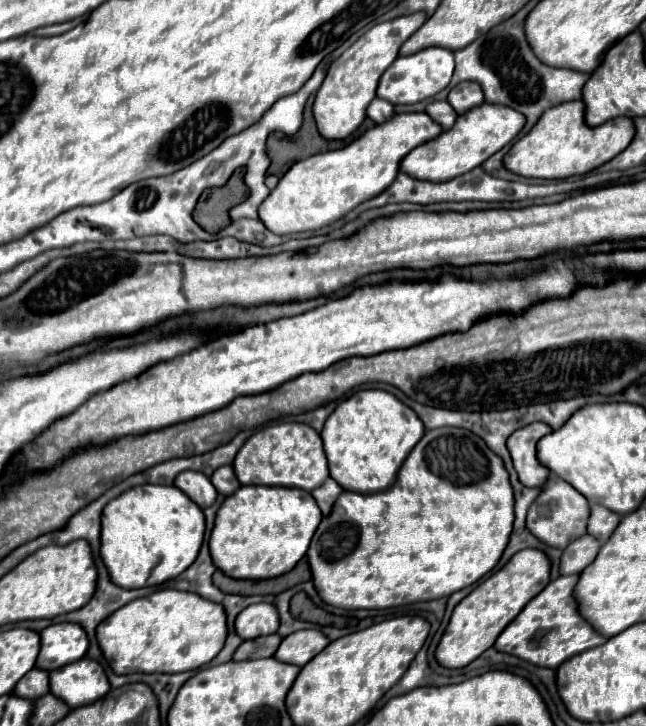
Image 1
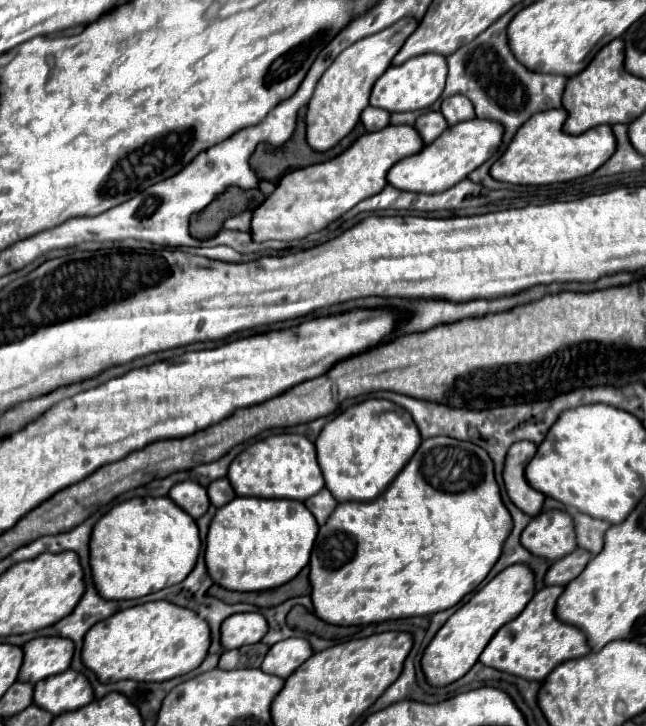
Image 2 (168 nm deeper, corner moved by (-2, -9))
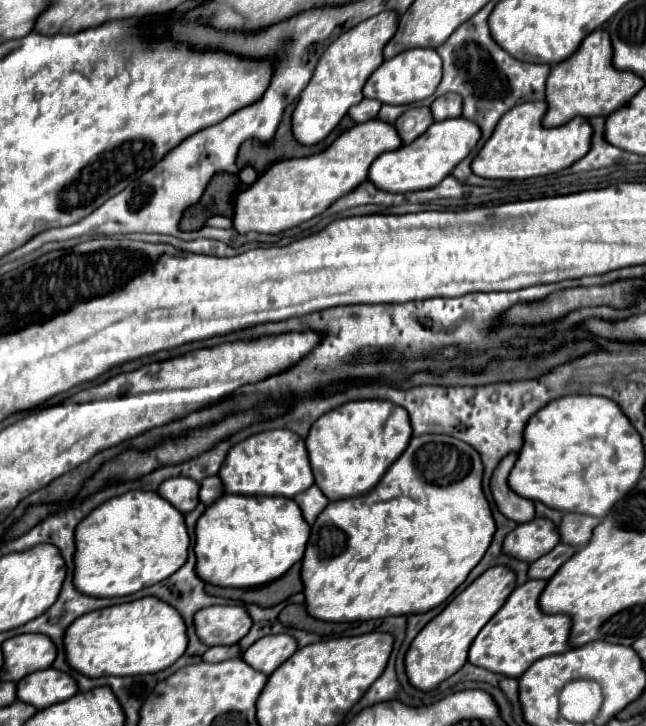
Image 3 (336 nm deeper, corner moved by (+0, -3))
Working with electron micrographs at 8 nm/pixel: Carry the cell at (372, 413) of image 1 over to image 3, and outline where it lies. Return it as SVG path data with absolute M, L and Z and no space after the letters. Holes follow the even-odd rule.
M350 401L322 415L306 437L316 485L330 501L358 497L376 487L388 467L404 453L412 439L408 411L390 401Z

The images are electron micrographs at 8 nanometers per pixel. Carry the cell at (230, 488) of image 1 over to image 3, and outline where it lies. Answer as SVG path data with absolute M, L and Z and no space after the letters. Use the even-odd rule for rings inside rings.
M218 475L216 477L206 477L200 483L200 501L202 503L212 505L222 495L224 495L224 485L222 485L222 479Z

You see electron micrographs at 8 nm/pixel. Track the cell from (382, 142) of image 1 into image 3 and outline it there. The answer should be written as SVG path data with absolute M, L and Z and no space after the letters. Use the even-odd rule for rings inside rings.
M372 119L354 125L318 155L278 161L268 167L268 171L262 173L254 185L244 189L236 197L234 227L238 233L282 233L286 229L292 229L324 213L334 201L356 189L356 185L368 181L368 171L374 159L384 151L394 151L400 147L402 139L396 133L394 125Z

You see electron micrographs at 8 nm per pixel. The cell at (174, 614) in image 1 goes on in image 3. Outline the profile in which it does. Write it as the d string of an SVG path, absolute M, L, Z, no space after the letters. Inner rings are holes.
M142 597L78 617L78 621L68 627L64 643L70 667L82 675L126 677L158 673L176 663L188 649L188 635L182 615L172 605L158 597Z

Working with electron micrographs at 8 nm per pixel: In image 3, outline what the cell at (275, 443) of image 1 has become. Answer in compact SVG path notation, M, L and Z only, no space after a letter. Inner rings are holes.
M272 429L256 433L228 451L224 469L220 469L226 493L240 495L282 495L296 497L314 485L314 475L304 439L290 429Z

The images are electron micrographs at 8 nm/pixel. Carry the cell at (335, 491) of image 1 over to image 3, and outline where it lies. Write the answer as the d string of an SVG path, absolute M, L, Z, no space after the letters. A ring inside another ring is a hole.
M312 485L312 489L308 489L308 491L304 491L304 493L298 493L298 495L294 497L294 501L300 505L300 509L302 509L302 513L304 513L304 519L306 519L310 525L318 519L318 515L320 515L320 513L324 511L324 507L328 505L326 495L320 493L320 489L318 489L316 485Z

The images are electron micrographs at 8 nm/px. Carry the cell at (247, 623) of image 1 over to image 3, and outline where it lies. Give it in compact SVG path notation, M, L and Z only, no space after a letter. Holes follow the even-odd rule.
M214 605L198 611L194 617L194 625L204 645L234 645L250 631L252 617L244 607Z

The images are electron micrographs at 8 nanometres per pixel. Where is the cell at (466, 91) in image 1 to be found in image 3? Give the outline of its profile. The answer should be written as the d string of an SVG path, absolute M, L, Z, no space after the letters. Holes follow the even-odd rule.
M456 93L442 95L432 103L430 109L432 109L432 115L434 115L436 121L444 121L444 119L450 119L450 117L460 117L462 115L462 97L456 95Z

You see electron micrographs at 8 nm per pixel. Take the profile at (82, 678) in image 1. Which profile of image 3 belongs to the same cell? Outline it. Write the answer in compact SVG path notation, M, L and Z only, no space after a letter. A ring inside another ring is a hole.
M54 667L36 671L18 683L18 699L36 705L36 709L46 709L78 693L78 683L64 671Z

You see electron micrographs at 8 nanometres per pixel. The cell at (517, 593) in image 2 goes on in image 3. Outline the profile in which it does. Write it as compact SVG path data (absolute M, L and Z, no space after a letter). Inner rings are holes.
M496 565L484 571L472 585L468 585L460 595L456 595L440 615L436 615L412 641L406 653L406 673L416 689L430 691L438 687L444 679L454 675L468 659L468 649L480 629L492 619L492 615L502 609L504 601L516 589L516 573L506 565Z

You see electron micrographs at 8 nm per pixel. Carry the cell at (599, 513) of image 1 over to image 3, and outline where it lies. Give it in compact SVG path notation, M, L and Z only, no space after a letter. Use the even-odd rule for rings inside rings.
M564 513L562 523L560 523L560 539L568 545L582 547L592 539L594 527L600 523L600 519L590 517L590 515L580 515L580 513Z

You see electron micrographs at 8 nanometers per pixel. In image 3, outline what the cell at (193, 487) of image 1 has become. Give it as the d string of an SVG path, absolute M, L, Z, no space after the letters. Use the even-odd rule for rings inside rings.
M170 477L160 485L158 493L168 499L180 513L190 513L198 505L200 485L190 477Z

